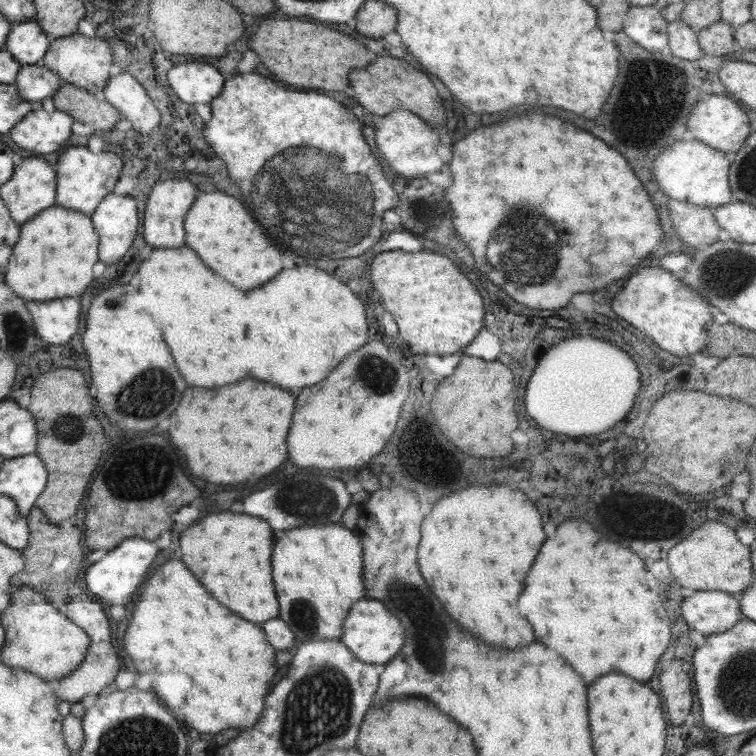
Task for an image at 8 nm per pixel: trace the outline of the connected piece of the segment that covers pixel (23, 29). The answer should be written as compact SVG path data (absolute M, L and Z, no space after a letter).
M33 20L16 23L9 31L3 48L12 53L20 65L35 65L49 48L48 37Z

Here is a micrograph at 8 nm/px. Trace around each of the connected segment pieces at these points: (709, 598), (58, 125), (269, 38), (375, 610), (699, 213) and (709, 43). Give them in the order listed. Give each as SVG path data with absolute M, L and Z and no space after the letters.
M709 590L683 600L681 614L687 626L704 637L730 630L742 619L737 596Z
M43 109L27 112L8 132L11 140L23 148L37 154L55 152L65 142L71 132L69 127L73 119L63 112L47 114Z
M265 20L257 26L247 44L259 56L259 62L265 64L265 68L279 80L293 86L319 88L319 90L341 92L347 86L347 72L351 68L367 67L376 57L365 46L359 48L357 41L351 40L349 36L343 36L325 26L297 20Z
M363 597L349 606L342 625L342 634L339 641L349 649L357 660L367 664L387 664L405 642L405 634L399 620L385 608L385 605L375 599Z
M670 199L667 210L673 230L685 244L701 247L720 240L721 229L716 224L713 210L675 199Z
M721 20L698 30L696 35L703 55L731 57L736 49L732 31L733 28Z

